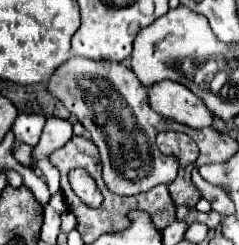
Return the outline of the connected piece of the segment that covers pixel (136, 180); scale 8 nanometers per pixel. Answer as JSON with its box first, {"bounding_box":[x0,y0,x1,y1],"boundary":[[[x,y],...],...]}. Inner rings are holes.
{"bounding_box":[47,56,179,196],"boundary":[[[81,56],[69,58],[61,64],[47,82],[47,90],[51,96],[63,102],[63,106],[85,126],[89,138],[101,152],[103,164],[103,180],[107,188],[119,196],[133,196],[149,192],[157,184],[171,184],[179,170],[179,160],[175,156],[167,156],[159,152],[155,146],[155,136],[163,130],[175,130],[173,122],[167,122],[163,116],[155,114],[147,104],[147,88],[139,84],[137,76],[125,64],[111,64],[111,62],[95,62]]]}

